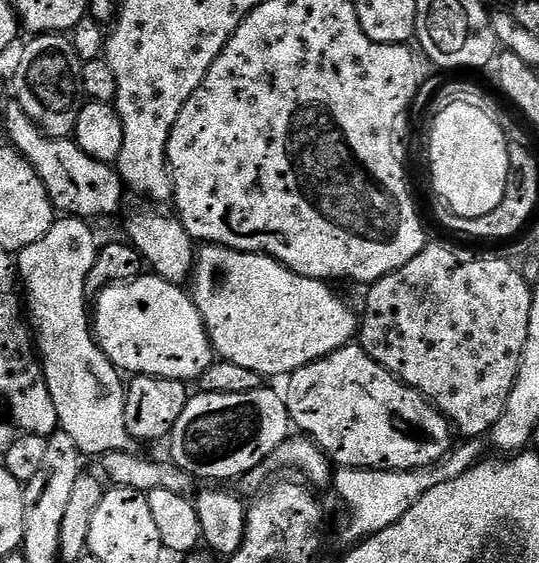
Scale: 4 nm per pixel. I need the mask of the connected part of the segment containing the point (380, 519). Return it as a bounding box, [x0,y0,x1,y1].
[333,438,484,546]

